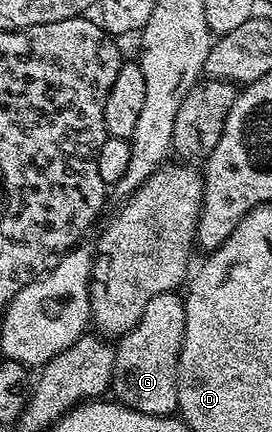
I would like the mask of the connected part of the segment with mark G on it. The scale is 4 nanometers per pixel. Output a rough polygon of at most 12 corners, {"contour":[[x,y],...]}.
{"contour":[[157,293],[118,340],[111,391],[174,416],[182,294]]}

